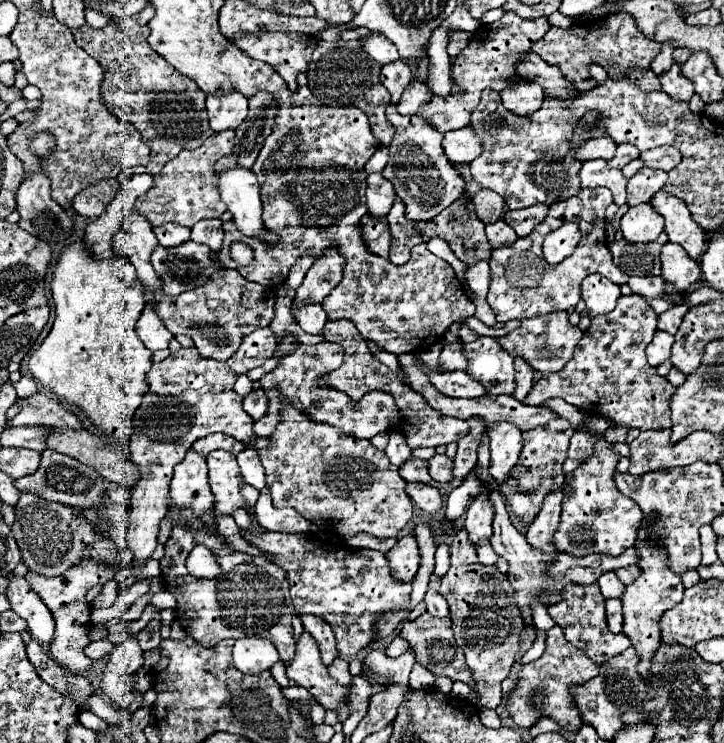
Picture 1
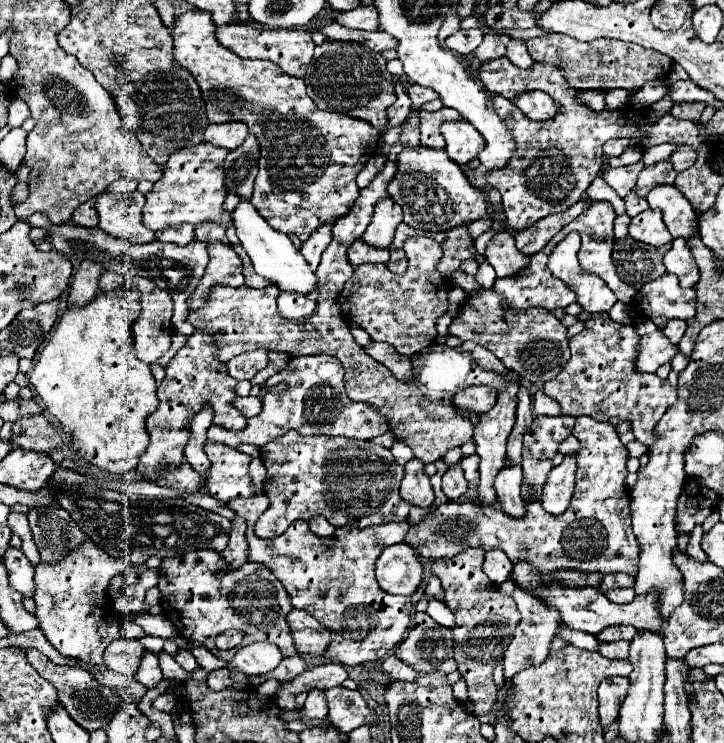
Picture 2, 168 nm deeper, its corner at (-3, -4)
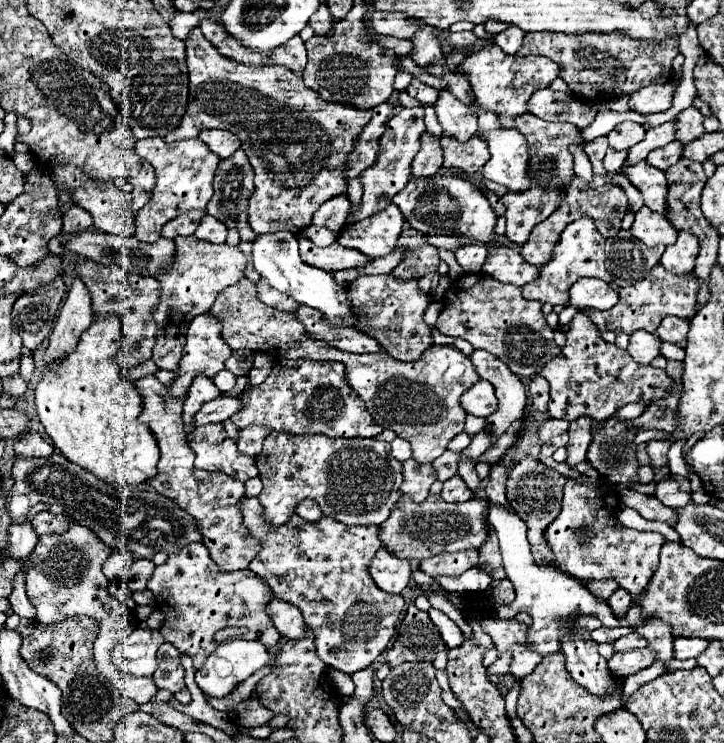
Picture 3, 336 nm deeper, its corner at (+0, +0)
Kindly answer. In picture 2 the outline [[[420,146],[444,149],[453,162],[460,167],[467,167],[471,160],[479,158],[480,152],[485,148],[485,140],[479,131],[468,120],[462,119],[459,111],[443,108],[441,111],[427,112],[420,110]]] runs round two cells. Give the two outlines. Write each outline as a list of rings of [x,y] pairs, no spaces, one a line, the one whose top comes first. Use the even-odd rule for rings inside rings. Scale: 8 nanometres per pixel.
[[[443,108],[441,111],[427,112],[420,110],[420,146],[444,149],[446,142],[441,135],[440,127],[443,122],[462,120],[459,111]]]
[[[468,120],[443,122],[440,132],[446,142],[445,152],[462,168],[467,167],[471,160],[479,158],[485,148],[483,136]]]

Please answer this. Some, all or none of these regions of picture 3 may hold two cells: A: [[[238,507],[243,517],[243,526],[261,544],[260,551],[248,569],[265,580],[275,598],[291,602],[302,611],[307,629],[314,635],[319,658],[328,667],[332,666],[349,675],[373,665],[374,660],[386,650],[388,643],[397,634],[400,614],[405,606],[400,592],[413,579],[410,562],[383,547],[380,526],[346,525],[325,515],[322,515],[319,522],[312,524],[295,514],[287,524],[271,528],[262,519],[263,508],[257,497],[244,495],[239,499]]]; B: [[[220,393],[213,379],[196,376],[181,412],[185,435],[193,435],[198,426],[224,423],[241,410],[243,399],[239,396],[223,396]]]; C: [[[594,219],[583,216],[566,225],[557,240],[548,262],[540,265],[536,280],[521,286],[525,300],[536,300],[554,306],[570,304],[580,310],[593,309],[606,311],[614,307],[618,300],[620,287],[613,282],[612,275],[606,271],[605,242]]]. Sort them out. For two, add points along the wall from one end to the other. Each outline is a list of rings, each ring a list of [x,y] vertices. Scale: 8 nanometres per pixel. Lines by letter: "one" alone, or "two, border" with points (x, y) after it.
A: two, border (382, 546), (371, 559), (368, 568), (369, 575), (382, 590), (399, 594)
B: two, border (220, 395), (210, 399), (199, 409), (194, 417), (196, 427)
C: two, border (617, 291), (599, 278), (580, 277), (569, 287), (569, 303)

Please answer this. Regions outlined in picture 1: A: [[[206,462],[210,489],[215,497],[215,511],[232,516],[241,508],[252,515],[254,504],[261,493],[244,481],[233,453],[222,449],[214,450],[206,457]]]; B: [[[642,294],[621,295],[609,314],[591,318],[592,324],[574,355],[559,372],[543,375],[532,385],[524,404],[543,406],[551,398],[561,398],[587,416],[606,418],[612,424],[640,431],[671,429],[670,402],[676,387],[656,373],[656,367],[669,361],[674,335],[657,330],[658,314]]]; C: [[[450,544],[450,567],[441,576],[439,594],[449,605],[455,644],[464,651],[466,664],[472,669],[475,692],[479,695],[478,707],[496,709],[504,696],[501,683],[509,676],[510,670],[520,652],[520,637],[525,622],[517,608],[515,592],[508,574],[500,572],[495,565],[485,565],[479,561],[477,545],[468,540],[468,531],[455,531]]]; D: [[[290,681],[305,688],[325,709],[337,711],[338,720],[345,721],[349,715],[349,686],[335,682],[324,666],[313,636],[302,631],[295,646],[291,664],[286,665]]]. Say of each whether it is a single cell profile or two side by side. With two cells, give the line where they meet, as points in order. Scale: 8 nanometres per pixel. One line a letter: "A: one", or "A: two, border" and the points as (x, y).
A: one
B: two, border (657, 330), (644, 350), (646, 360), (655, 367)
C: one
D: one

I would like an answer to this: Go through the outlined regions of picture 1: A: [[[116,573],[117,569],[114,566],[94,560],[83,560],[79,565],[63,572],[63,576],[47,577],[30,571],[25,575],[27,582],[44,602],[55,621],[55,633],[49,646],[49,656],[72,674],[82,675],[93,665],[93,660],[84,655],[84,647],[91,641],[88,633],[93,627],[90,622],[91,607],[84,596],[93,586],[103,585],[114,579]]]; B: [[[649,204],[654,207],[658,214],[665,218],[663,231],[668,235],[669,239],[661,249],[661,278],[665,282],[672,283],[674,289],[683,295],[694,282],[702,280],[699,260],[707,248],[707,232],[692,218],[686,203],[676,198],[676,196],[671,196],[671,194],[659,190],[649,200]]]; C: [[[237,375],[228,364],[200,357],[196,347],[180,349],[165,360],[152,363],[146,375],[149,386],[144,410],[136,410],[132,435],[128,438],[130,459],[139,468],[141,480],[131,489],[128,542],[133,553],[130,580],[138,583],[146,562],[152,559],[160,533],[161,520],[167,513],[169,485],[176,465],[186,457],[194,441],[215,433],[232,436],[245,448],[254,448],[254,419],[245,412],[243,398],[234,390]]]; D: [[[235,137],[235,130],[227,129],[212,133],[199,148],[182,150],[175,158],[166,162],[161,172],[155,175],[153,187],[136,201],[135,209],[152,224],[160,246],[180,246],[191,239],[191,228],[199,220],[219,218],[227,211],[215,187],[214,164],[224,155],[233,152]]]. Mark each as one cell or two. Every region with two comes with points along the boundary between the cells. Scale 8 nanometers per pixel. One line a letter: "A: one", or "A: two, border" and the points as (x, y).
A: one
B: two, border (668, 241), (677, 243), (691, 259), (698, 261)
C: one
D: two, border (153, 227), (163, 223), (175, 222), (185, 225), (190, 229)

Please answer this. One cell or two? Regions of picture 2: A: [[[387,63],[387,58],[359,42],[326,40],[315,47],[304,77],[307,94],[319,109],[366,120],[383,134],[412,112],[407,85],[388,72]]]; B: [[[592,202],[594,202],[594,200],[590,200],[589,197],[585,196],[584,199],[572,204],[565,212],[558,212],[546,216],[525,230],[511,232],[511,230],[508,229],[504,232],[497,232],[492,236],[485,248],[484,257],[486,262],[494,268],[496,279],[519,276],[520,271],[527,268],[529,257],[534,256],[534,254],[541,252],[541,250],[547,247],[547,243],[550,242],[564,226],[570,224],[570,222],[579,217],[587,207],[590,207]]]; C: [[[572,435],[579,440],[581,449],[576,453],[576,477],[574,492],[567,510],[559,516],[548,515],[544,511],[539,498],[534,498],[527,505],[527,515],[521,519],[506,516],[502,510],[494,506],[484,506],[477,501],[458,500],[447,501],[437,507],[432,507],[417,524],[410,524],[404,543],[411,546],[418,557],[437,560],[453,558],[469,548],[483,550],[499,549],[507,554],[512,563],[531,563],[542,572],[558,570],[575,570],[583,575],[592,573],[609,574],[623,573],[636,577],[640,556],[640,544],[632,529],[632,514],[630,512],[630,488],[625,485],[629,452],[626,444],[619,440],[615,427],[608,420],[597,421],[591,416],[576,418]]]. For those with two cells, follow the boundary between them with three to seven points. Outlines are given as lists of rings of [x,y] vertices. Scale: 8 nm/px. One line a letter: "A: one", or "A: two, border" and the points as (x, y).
A: two, border (394, 77), (395, 98), (385, 110), (388, 127)
B: two, border (513, 232), (516, 247), (528, 258)
C: one

